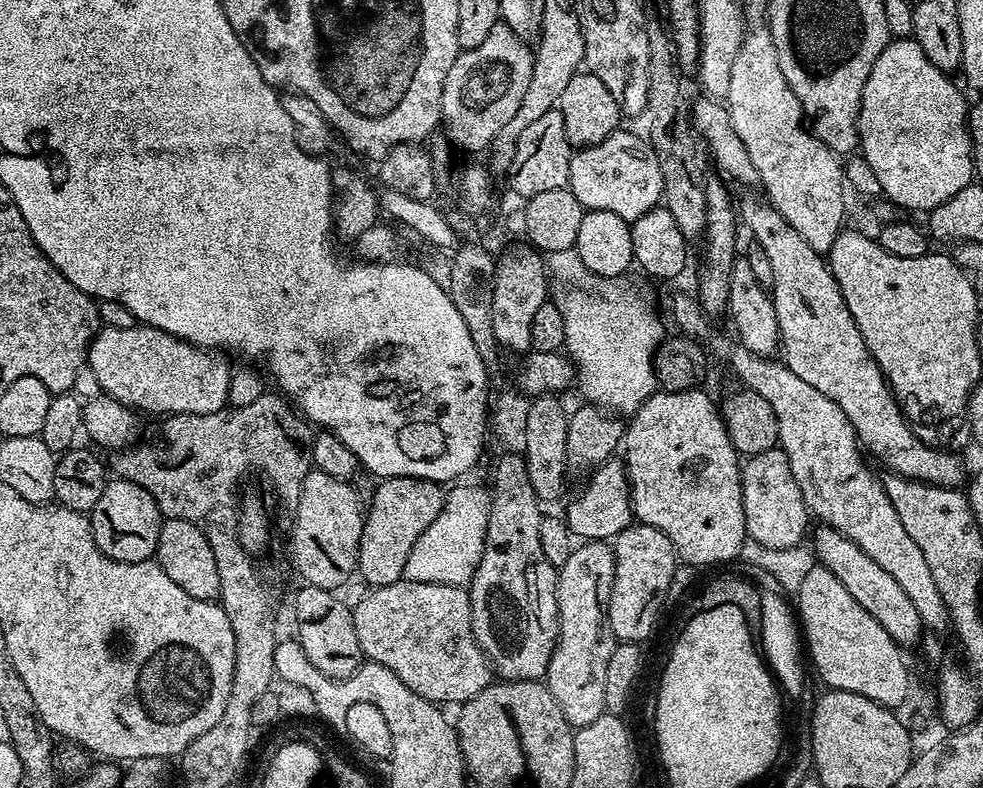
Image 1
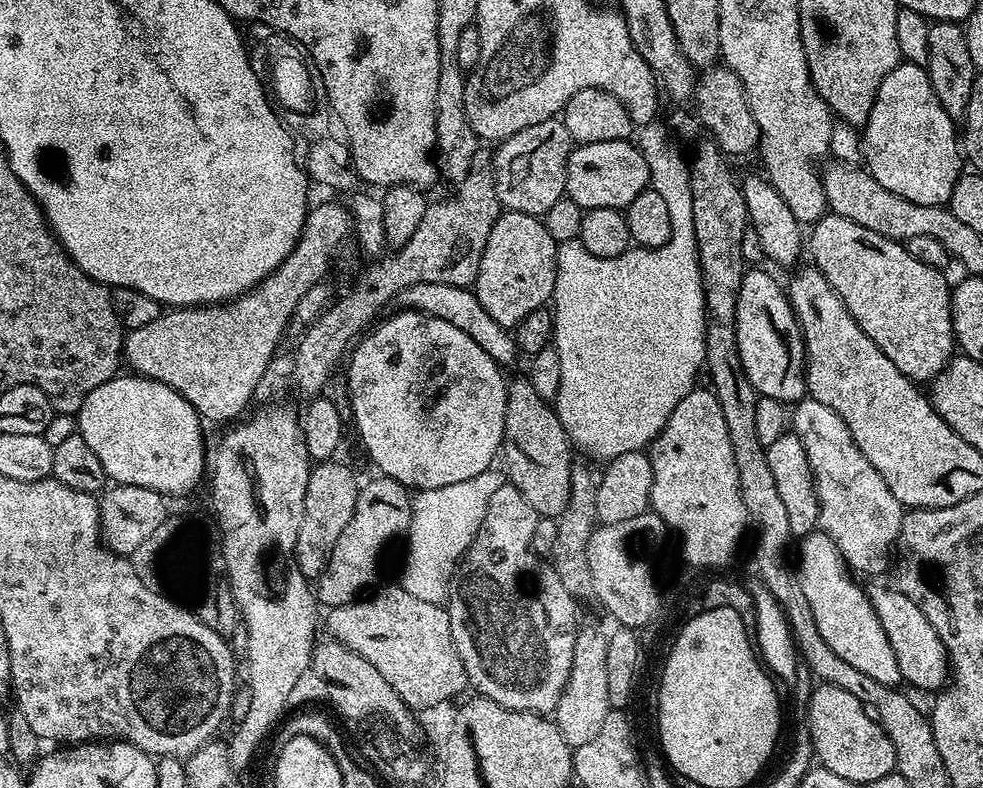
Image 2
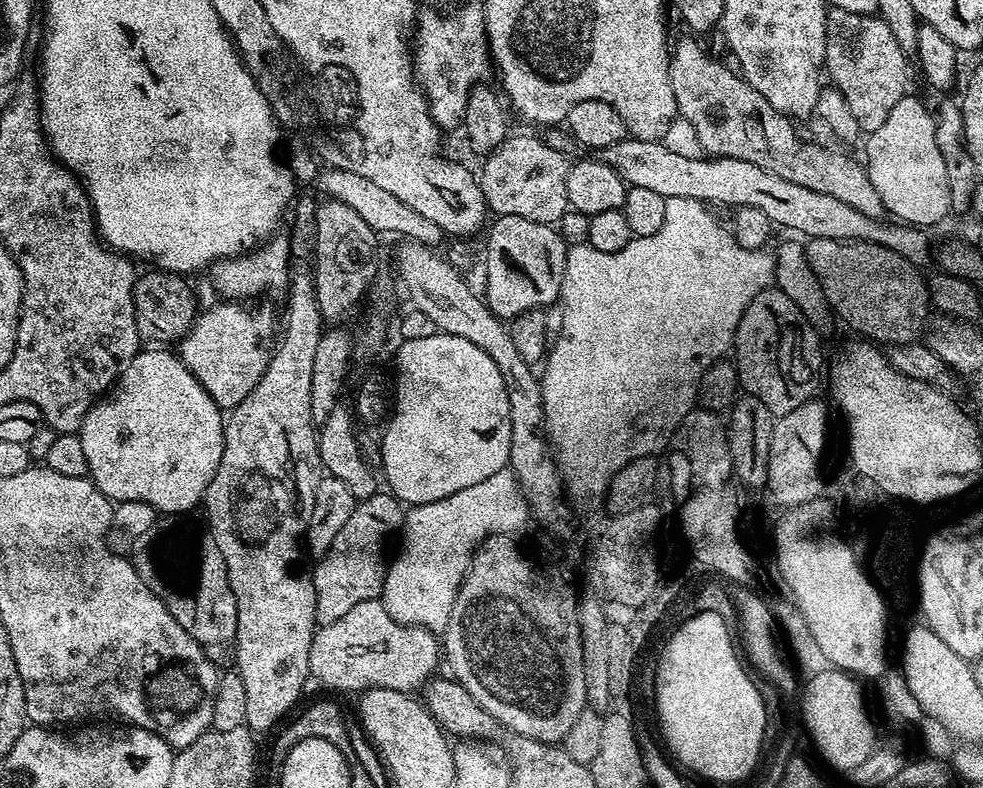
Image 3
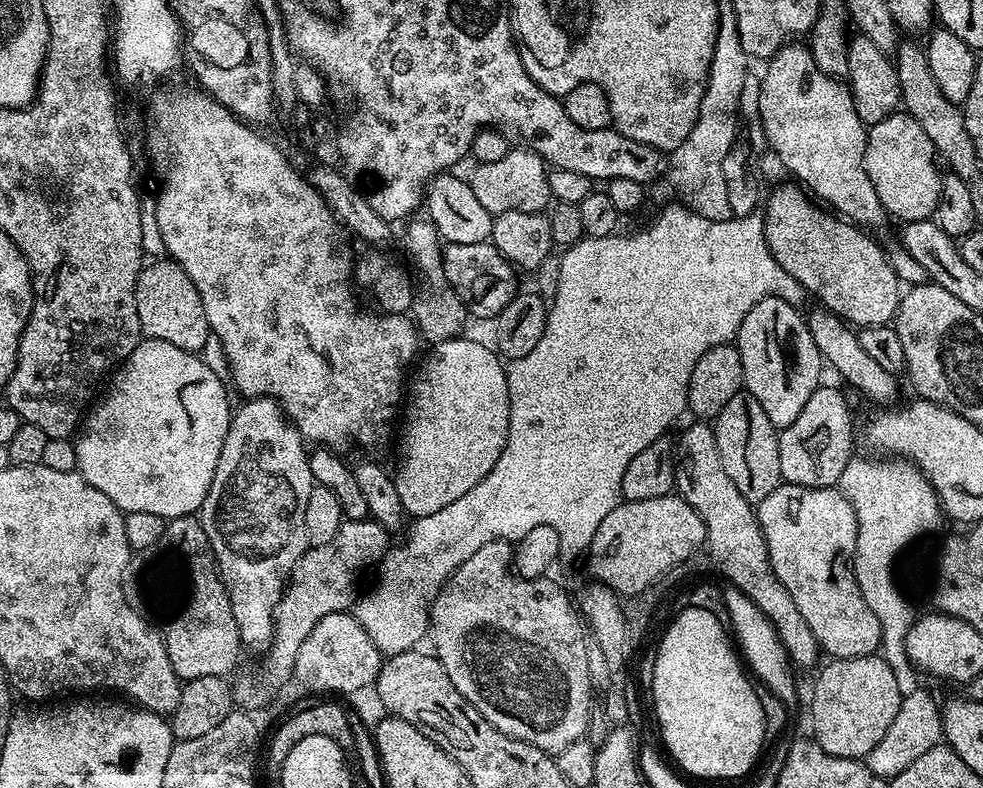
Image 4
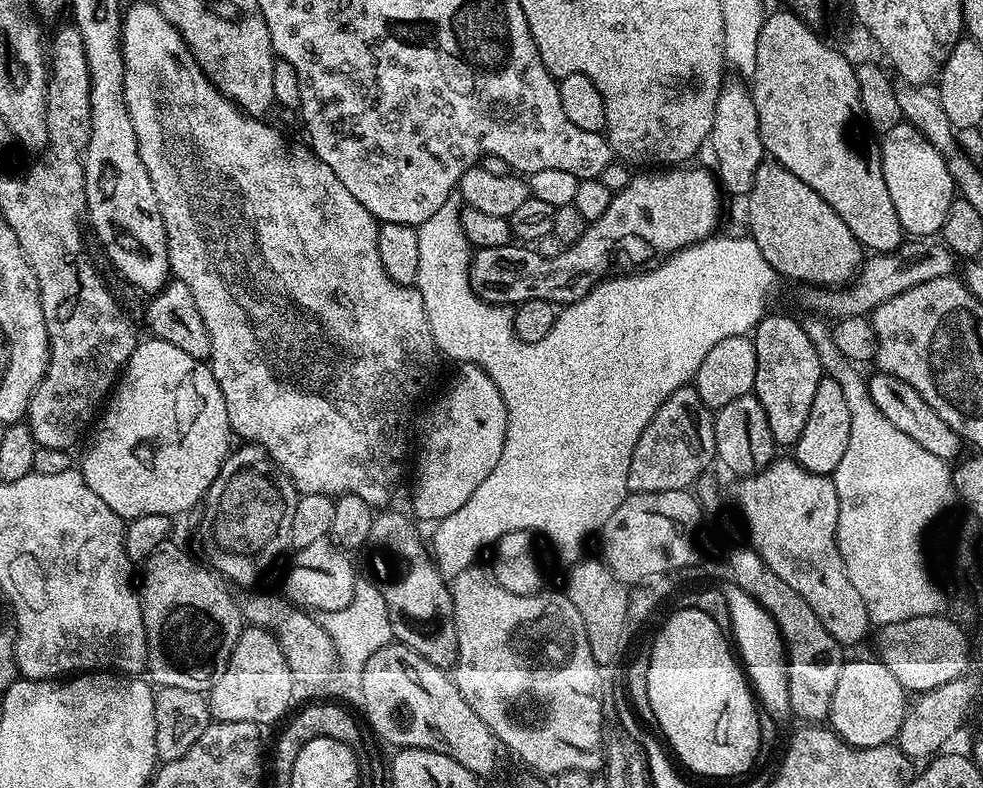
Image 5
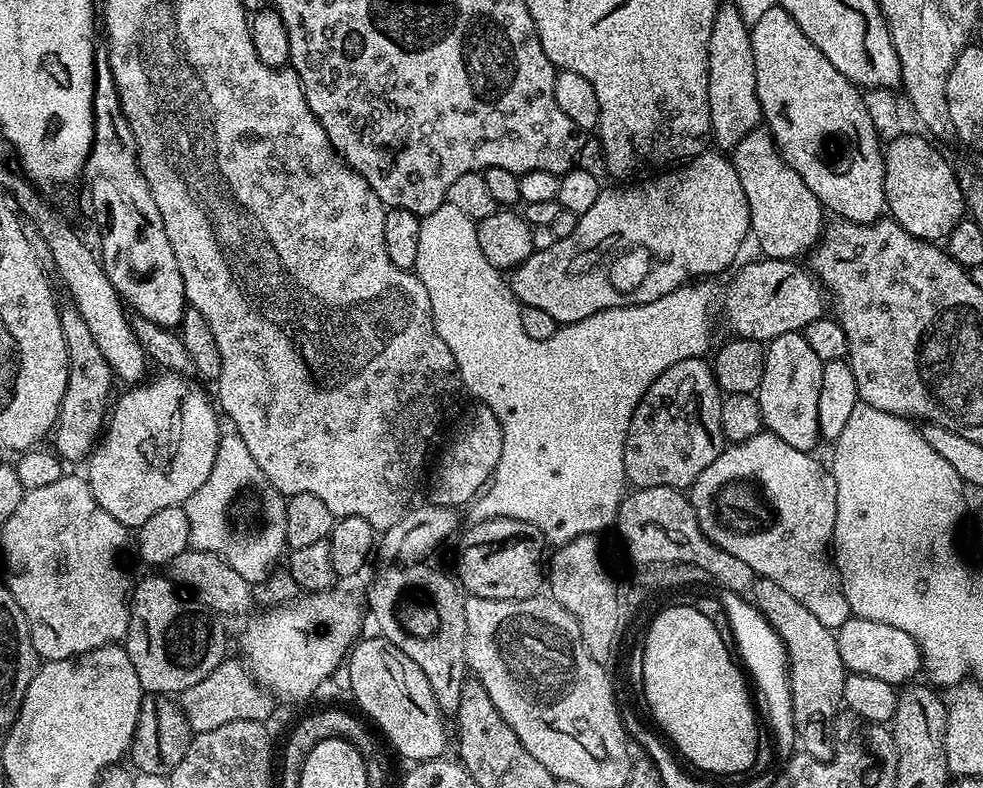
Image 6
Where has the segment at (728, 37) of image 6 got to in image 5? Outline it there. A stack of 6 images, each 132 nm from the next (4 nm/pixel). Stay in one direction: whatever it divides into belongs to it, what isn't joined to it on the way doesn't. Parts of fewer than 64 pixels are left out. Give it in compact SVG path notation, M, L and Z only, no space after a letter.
M725 83L718 94L718 106L714 106L714 126L710 137L710 149L716 155L718 182L725 193L732 196L747 197L754 186L754 174L758 174L758 166L765 163L766 153L758 110L754 106L749 85Z

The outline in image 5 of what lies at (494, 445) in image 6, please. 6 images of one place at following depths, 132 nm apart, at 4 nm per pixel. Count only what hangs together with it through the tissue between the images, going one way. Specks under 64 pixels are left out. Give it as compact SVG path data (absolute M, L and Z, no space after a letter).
M465 363L464 368L456 376L456 381L437 398L424 420L424 437L420 440L420 453L416 456L416 481L412 484L411 515L417 521L432 520L439 522L442 518L450 518L454 510L466 502L470 502L470 494L482 486L483 480L498 466L498 458L502 458L502 446L506 442L508 415L506 402L502 402L502 394L498 386L494 386L494 378L486 374L476 364Z

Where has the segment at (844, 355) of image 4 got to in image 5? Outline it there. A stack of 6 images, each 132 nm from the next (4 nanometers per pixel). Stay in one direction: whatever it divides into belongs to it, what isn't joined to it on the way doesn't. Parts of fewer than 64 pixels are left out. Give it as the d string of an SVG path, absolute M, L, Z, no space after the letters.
M879 370L873 371L873 373L873 376L867 377L868 393L874 406L878 406L878 410L882 410L882 415L896 429L902 430L902 434L914 438L914 442L918 442L918 446L922 446L922 450L934 454L934 458L942 458L946 462L959 461L962 456L960 451L966 448L965 441L961 440L958 433L950 426L946 426L946 422L942 422L942 418L938 418L934 406L930 406L930 402L926 402L926 398L922 398L922 394L918 394L918 390L914 390L914 386L910 386L910 382L902 382L902 378L894 378L894 374L886 374Z

